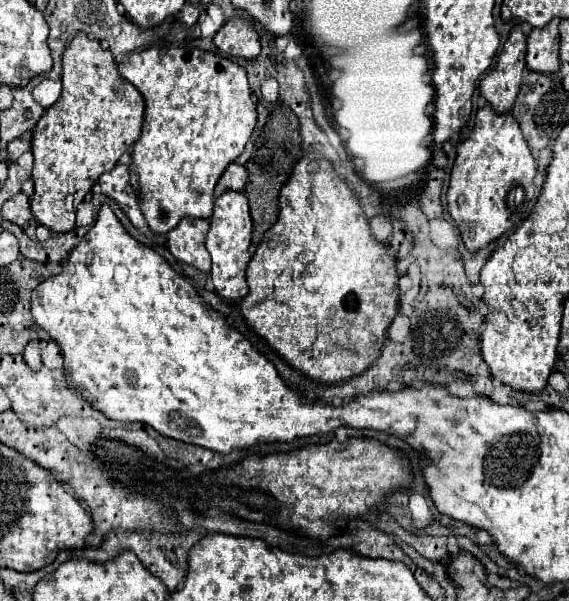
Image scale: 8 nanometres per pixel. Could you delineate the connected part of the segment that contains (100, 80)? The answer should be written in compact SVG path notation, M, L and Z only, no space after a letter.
M76 34L70 46L64 52L64 72L62 72L62 96L60 100L46 110L40 122L34 128L32 136L32 154L34 154L34 196L30 198L32 214L52 232L68 232L76 226L76 212L66 208L66 196L74 196L74 202L80 204L84 196L92 190L100 174L110 172L118 158L126 154L132 144L140 138L140 128L144 120L144 98L142 94L128 84L118 72L114 56L110 50L104 50L98 40L88 38L86 34Z

